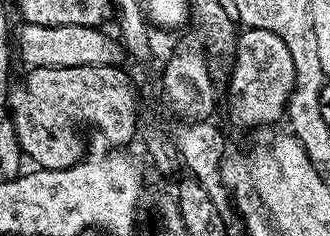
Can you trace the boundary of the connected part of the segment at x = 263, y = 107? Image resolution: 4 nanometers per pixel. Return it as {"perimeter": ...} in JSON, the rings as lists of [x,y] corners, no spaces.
{"perimeter":[[[244,28],[237,35],[236,55],[231,57],[231,64],[232,77],[228,80],[228,104],[232,107],[233,118],[246,128],[275,125],[277,123],[275,120],[285,115],[296,77],[294,62],[290,58],[290,50],[286,50],[286,42],[282,42],[278,34],[270,34],[270,30]]]}

